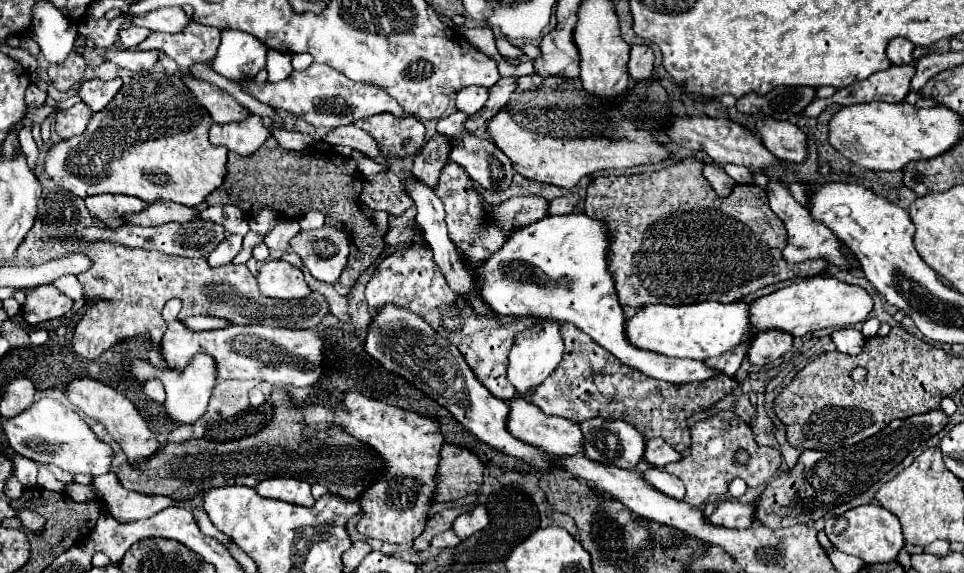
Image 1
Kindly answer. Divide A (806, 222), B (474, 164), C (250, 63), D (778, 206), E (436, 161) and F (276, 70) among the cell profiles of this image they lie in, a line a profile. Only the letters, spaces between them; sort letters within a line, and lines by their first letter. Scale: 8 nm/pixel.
A D
B
C
E
F

